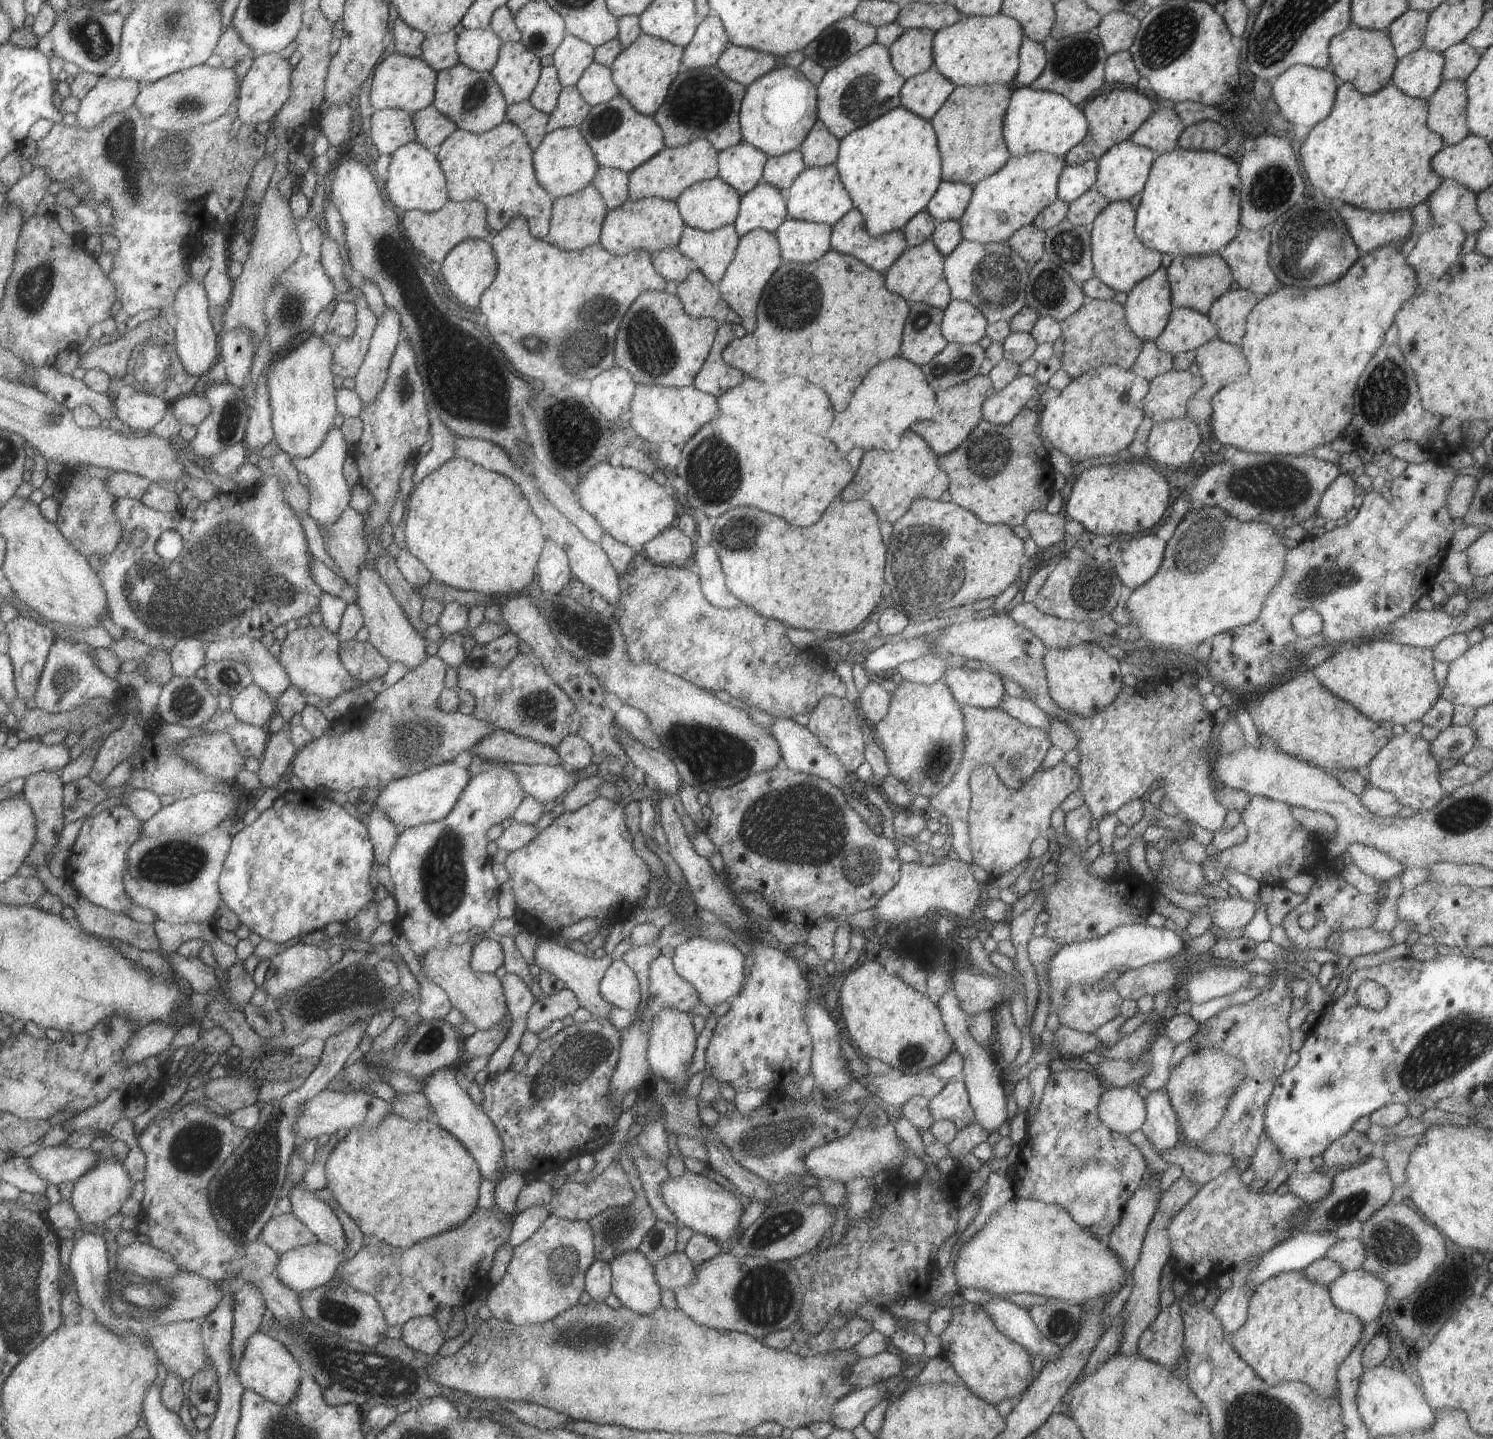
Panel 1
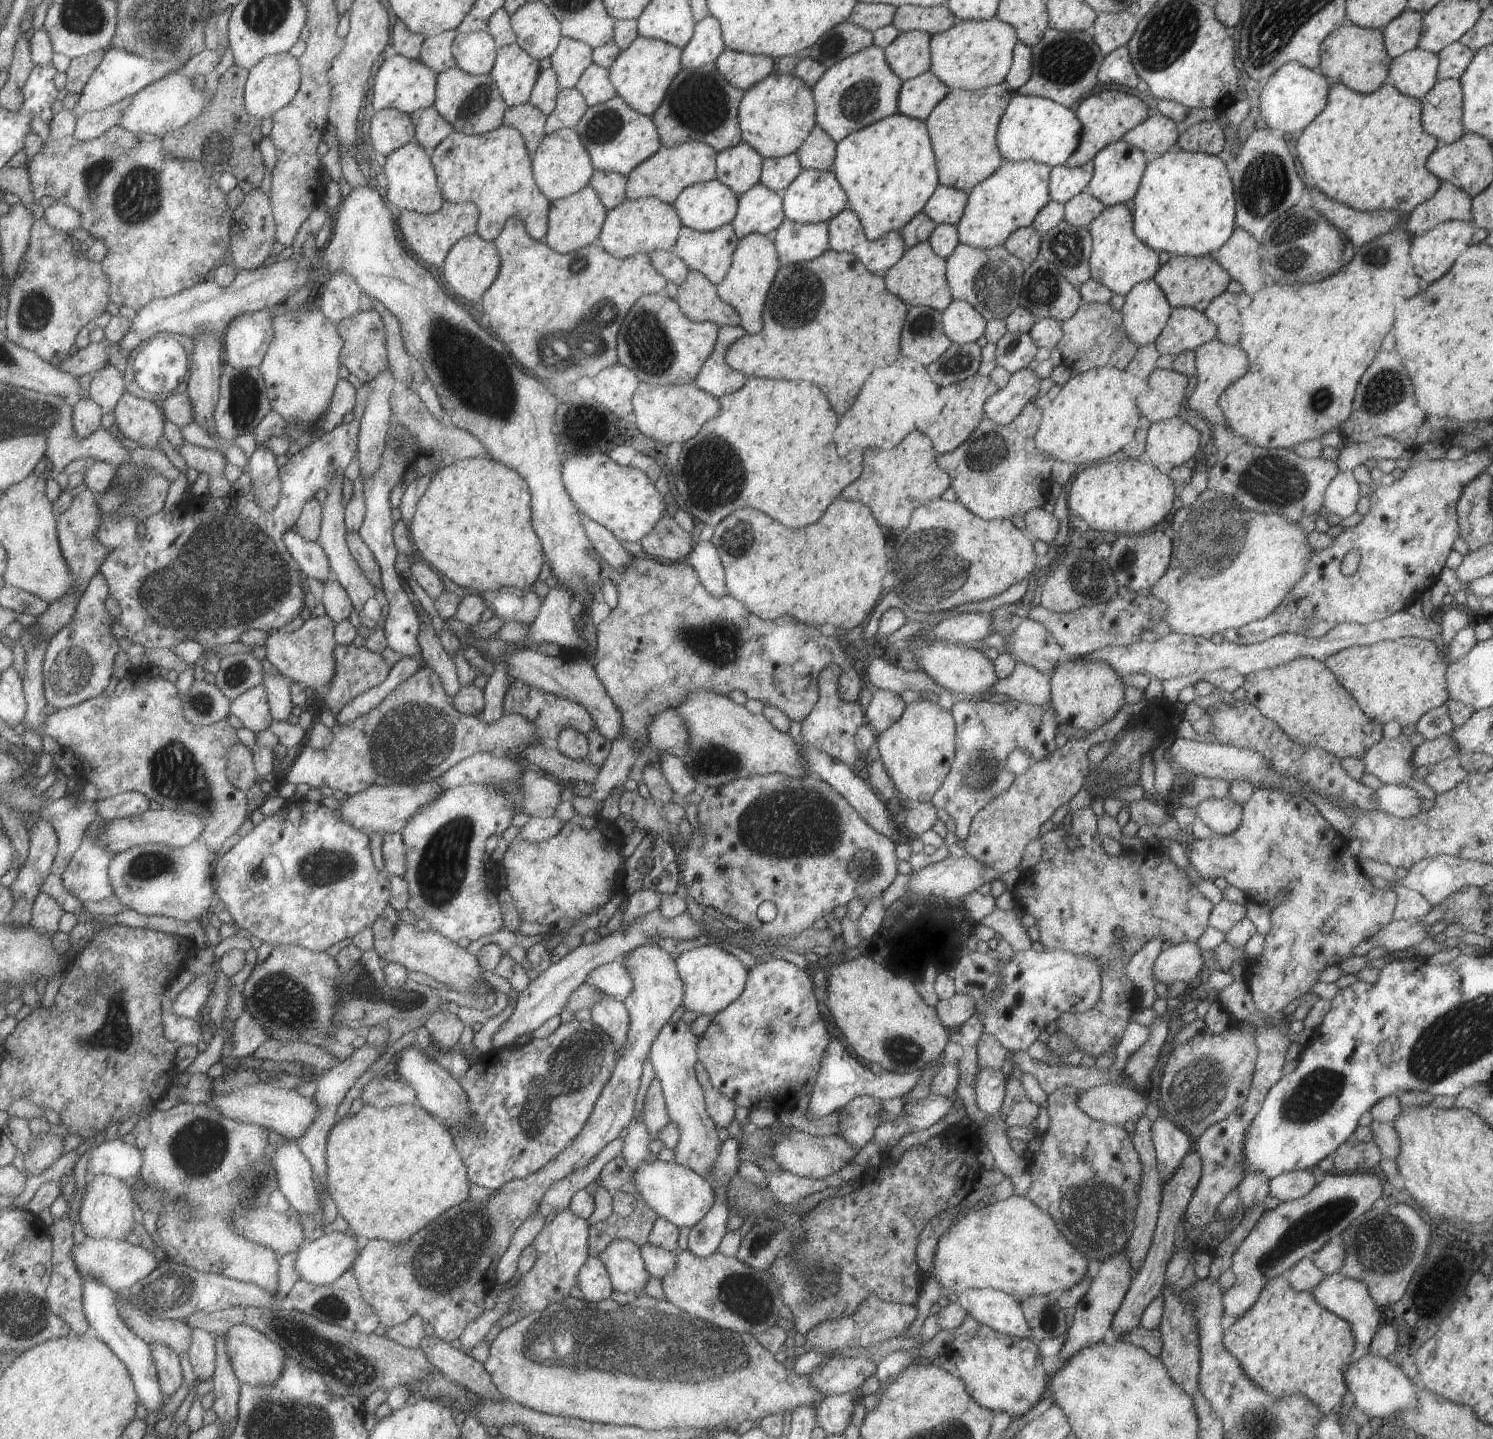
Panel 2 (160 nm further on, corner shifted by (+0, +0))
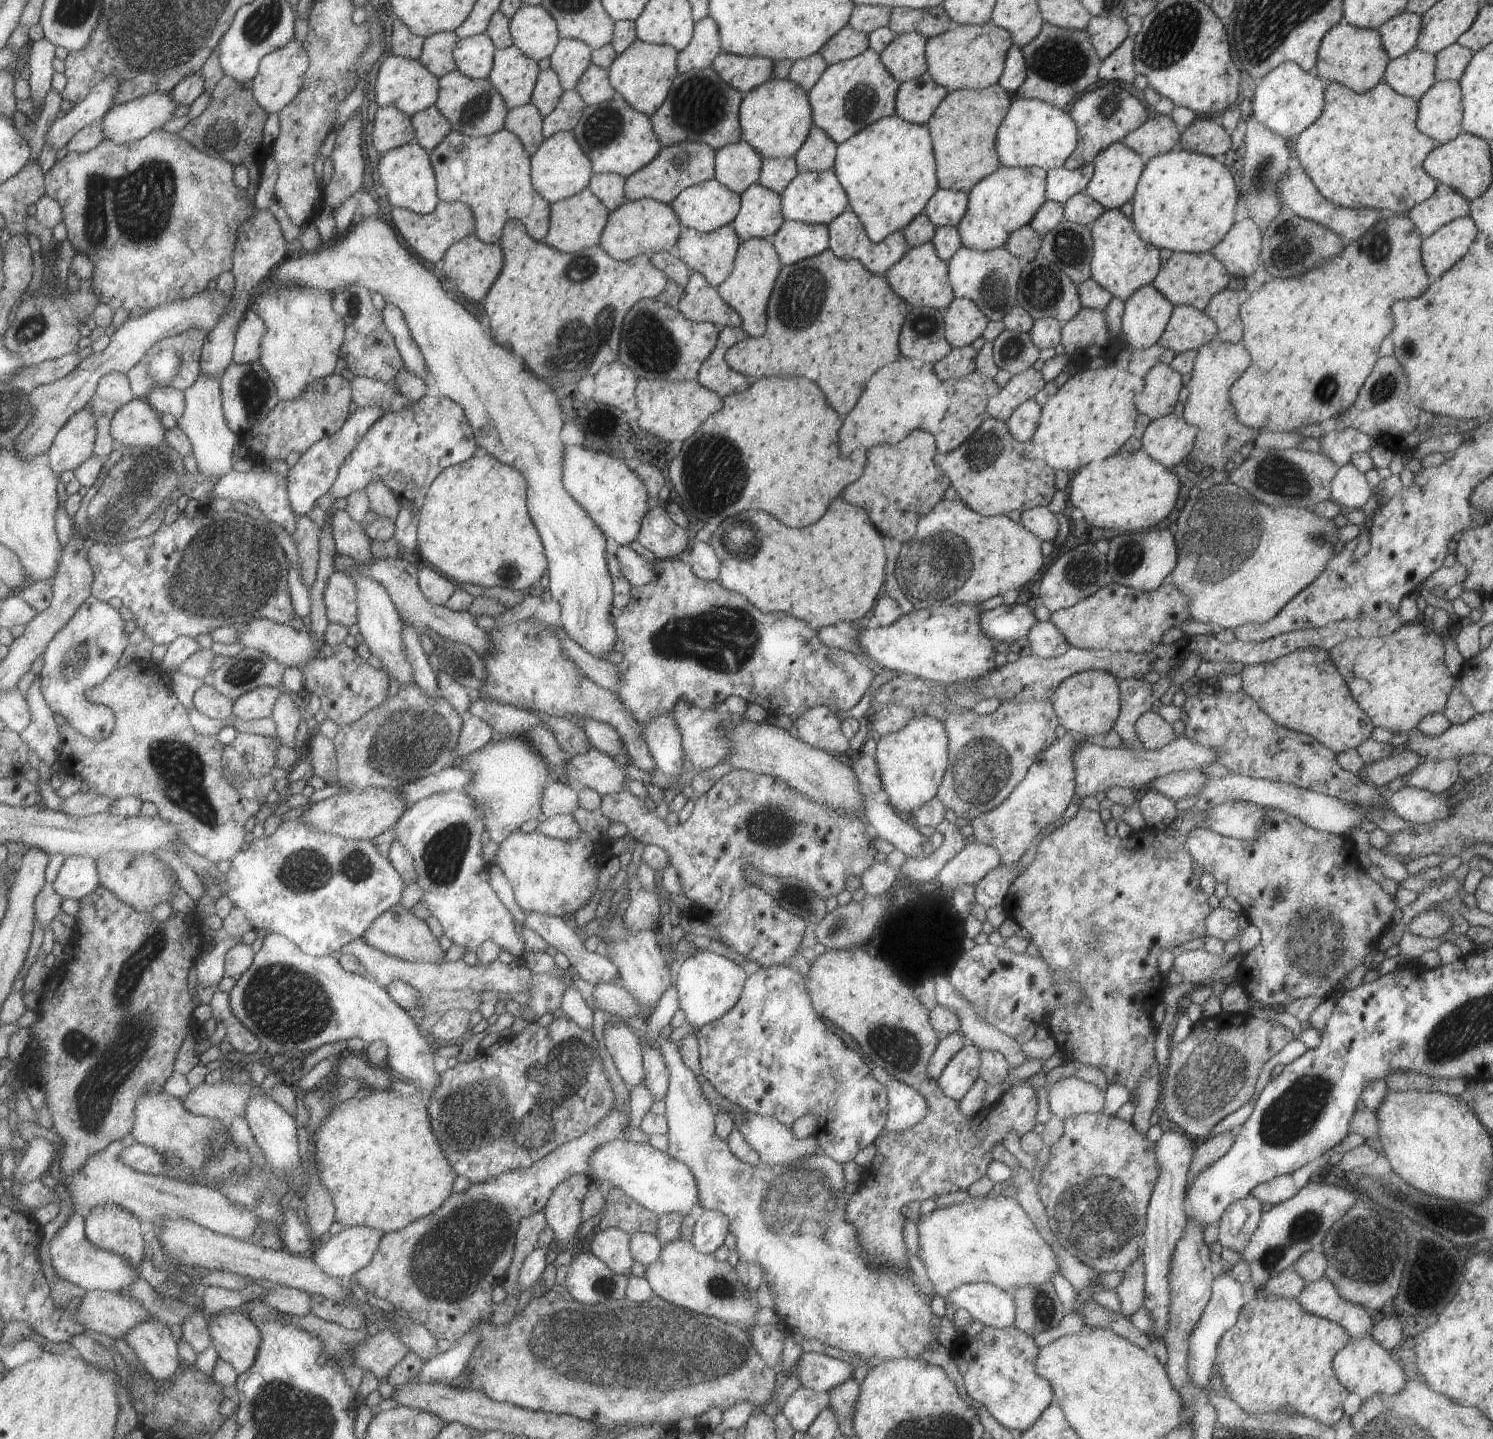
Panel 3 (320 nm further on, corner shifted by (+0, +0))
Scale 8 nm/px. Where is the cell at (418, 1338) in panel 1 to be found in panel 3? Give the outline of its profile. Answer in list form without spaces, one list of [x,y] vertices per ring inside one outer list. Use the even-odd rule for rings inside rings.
[[[383,1328],[375,1336],[367,1339],[363,1344],[357,1344],[351,1354],[353,1362],[359,1368],[367,1368],[377,1380],[385,1380],[389,1370],[399,1363],[399,1360],[409,1352],[403,1340],[395,1336],[395,1332]]]

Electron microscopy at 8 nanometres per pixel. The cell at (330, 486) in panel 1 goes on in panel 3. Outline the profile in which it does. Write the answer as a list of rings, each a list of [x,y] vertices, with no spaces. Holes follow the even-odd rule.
[[[341,570],[341,572],[351,576],[351,580],[353,580],[356,592],[356,624],[359,627],[359,633],[361,633],[365,645],[367,645],[367,649],[369,649],[369,653],[381,660],[382,670],[385,670],[399,686],[409,684],[409,682],[412,682],[411,674],[413,672],[411,672],[411,664],[405,660],[405,652],[403,652],[403,646],[401,646],[401,628],[403,628],[403,623],[390,602],[385,588],[379,582],[371,580],[371,578],[361,576],[359,572],[347,572],[347,570]]]

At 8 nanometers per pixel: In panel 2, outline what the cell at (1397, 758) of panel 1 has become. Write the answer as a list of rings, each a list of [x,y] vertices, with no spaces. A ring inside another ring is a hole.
[[[1399,734],[1391,740],[1382,739],[1360,759],[1364,765],[1364,772],[1375,776],[1385,785],[1405,786],[1417,792],[1423,799],[1435,800],[1436,793],[1423,782],[1413,780],[1412,775],[1417,766],[1411,764],[1413,748],[1409,736]]]

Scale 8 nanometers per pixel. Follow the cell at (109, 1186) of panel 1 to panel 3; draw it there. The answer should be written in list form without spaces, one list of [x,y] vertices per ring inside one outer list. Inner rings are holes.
[[[103,1204],[90,1210],[86,1217],[86,1234],[98,1248],[127,1258],[134,1266],[143,1260],[143,1238],[139,1220],[117,1204]]]

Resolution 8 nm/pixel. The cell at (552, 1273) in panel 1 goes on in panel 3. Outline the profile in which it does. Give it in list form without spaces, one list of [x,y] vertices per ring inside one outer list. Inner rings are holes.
[[[573,1174],[551,1192],[542,1209],[546,1226],[553,1232],[551,1248],[558,1252],[573,1238],[578,1237],[581,1224],[581,1200],[594,1182],[586,1174]]]

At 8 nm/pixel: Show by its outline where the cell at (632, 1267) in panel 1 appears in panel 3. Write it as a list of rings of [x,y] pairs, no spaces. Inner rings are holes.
[[[605,1228],[601,1232],[593,1231],[586,1248],[615,1276],[628,1276],[634,1262],[629,1251],[630,1240],[630,1236],[621,1230]]]

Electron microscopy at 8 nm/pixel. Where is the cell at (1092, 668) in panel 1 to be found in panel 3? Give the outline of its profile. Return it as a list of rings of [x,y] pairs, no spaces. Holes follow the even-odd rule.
[[[1103,670],[1077,672],[1057,686],[1051,700],[1058,724],[1075,736],[1097,736],[1107,734],[1113,729],[1120,710],[1120,691],[1118,679]]]

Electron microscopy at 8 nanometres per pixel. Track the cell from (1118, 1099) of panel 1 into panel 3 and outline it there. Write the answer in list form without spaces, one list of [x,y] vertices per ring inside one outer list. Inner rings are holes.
[[[1063,1078],[1047,1086],[1049,1111],[1058,1118],[1103,1112],[1104,1093],[1094,1084],[1077,1078]]]

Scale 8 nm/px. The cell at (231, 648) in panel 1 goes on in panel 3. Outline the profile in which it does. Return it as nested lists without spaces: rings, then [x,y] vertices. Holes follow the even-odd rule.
[[[281,692],[273,704],[270,717],[277,726],[277,742],[280,745],[295,748],[295,732],[299,726],[300,715],[298,702],[291,700],[293,695]]]

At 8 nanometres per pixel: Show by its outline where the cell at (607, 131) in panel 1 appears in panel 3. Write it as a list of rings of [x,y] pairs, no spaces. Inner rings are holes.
[[[618,96],[595,105],[586,105],[571,132],[581,151],[589,158],[594,174],[630,176],[651,162],[662,148],[653,133],[649,116],[636,112]]]

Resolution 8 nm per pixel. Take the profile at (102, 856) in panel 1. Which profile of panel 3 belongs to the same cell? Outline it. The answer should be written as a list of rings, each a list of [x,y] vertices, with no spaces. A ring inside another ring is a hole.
[[[69,856],[54,883],[63,899],[77,901],[91,896],[101,885],[98,860],[89,856]]]

